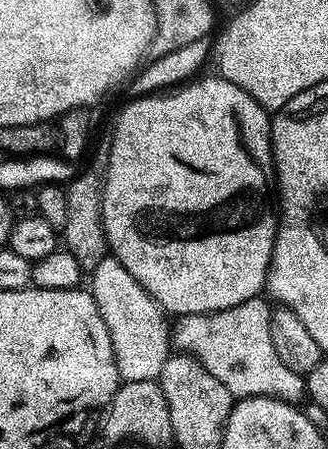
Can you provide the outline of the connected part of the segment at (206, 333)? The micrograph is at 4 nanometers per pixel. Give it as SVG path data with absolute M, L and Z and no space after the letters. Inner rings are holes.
M258 297L231 305L231 309L183 315L172 324L171 343L180 354L200 361L203 369L207 369L215 381L220 381L234 400L271 397L297 405L307 395L305 380L279 361L279 353L275 353L275 345L271 345L270 314L270 304Z

